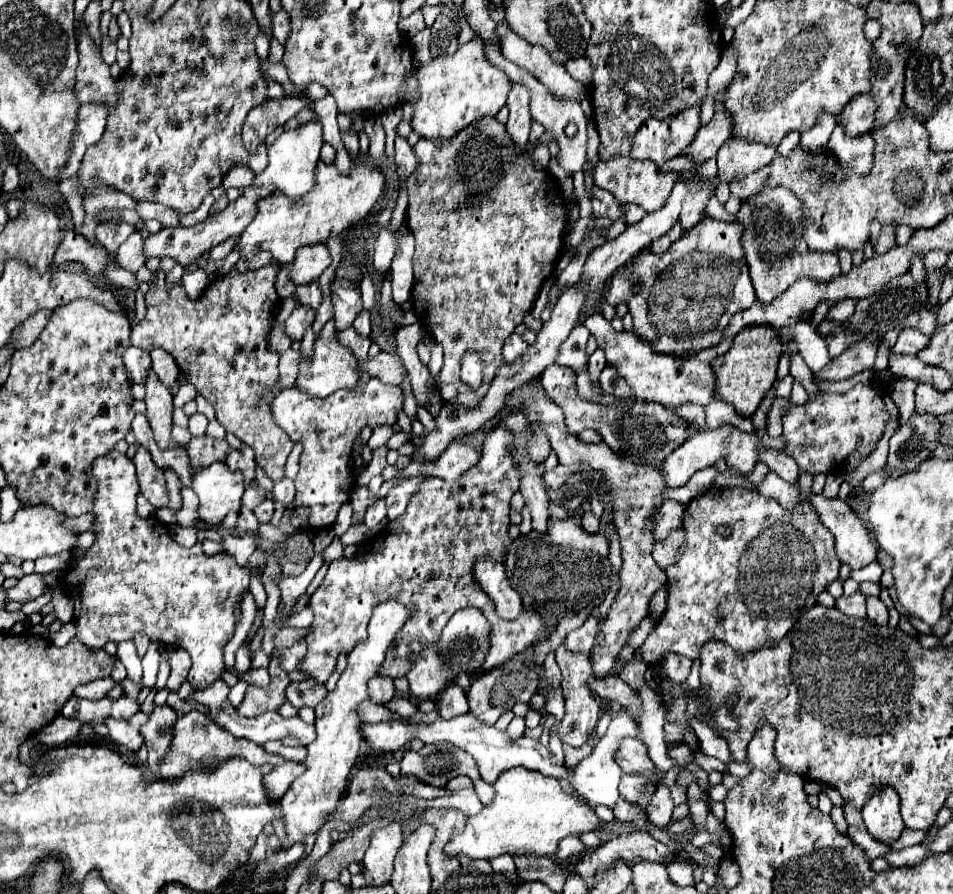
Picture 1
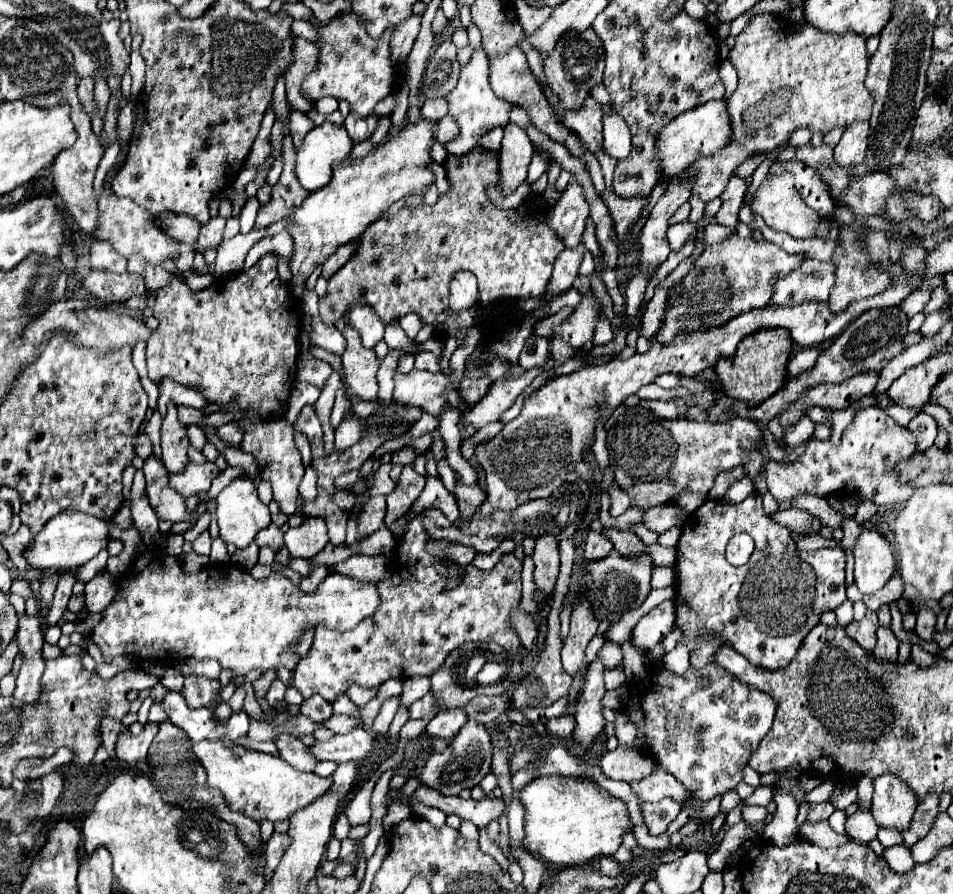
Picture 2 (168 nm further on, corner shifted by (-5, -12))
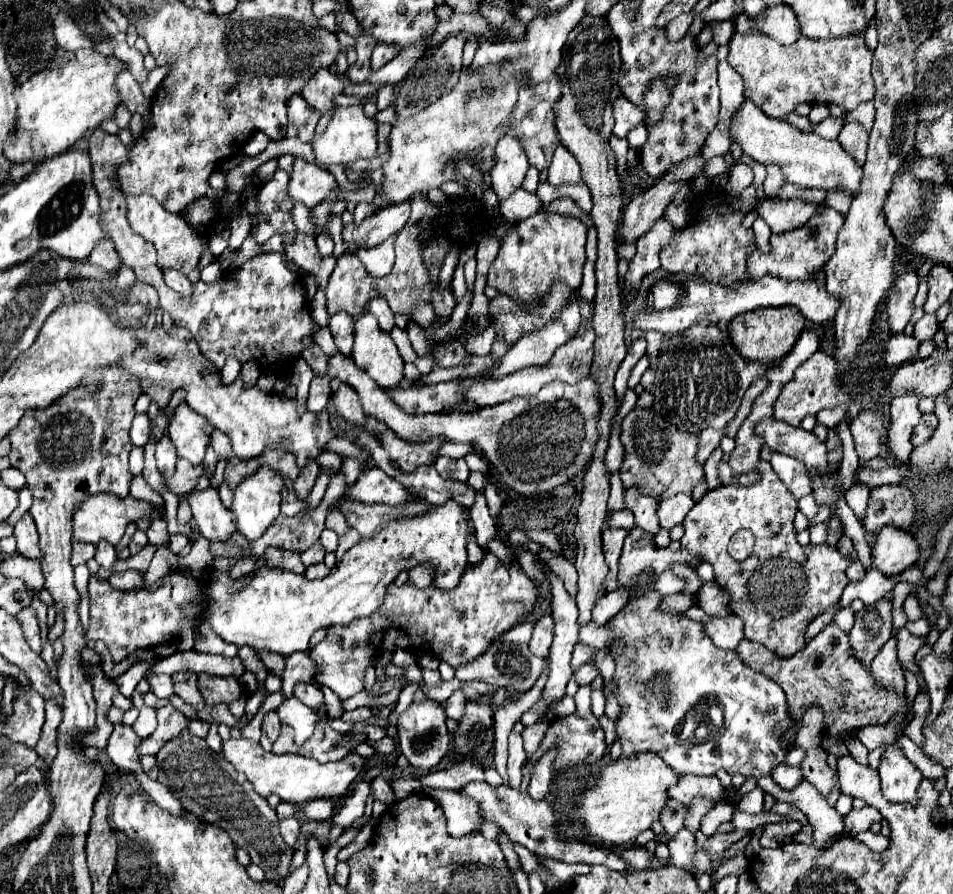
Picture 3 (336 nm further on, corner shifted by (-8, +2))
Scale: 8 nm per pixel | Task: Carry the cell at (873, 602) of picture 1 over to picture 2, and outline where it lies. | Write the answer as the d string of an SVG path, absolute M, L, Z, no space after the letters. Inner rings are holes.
M879 626L877 628L877 646L875 646L873 654L877 654L877 658L881 658L883 662L893 662L893 660L897 660L897 646L899 646L899 640L891 632L891 628Z

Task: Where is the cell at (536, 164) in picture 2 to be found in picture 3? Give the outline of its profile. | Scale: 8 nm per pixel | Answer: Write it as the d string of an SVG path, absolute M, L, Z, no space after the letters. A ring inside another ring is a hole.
M530 166L528 168L528 174L526 174L524 182L522 182L522 188L528 190L528 192L536 192L536 188L538 188L538 176L540 176L540 172Z

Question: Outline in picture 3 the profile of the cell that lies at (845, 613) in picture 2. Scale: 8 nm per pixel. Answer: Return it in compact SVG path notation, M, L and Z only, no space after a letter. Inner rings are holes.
M840 608L836 614L834 614L834 618L832 618L832 624L836 624L842 632L850 632L852 630L852 626L854 626L854 612L850 610L850 608Z

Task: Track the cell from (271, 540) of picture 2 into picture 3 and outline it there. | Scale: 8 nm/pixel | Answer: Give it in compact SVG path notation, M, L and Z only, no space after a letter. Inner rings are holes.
M268 548L268 552L264 556L266 556L266 566L280 568L280 570L290 570L294 574L304 574L306 572L306 566L302 564L298 554L284 552L284 550L278 550L278 548Z

